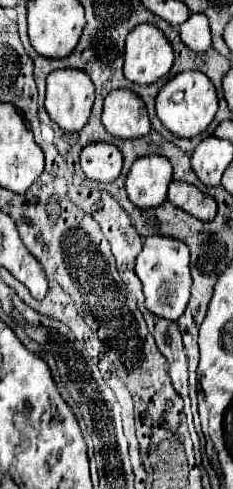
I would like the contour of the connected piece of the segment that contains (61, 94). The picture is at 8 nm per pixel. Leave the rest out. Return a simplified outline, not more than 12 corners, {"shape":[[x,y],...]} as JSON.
{"shape":[[81,69],[47,77],[45,109],[67,133],[81,131],[95,99]]}

